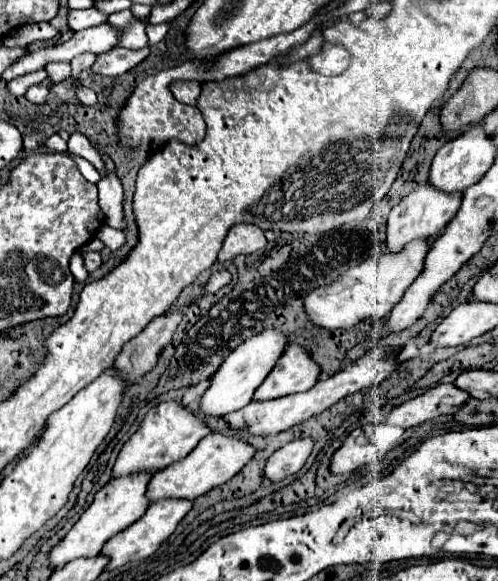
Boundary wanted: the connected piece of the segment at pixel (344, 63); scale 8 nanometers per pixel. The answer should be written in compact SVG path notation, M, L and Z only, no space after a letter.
M320 49L316 55L308 57L306 63L320 75L340 75L350 63L350 53L346 49Z

